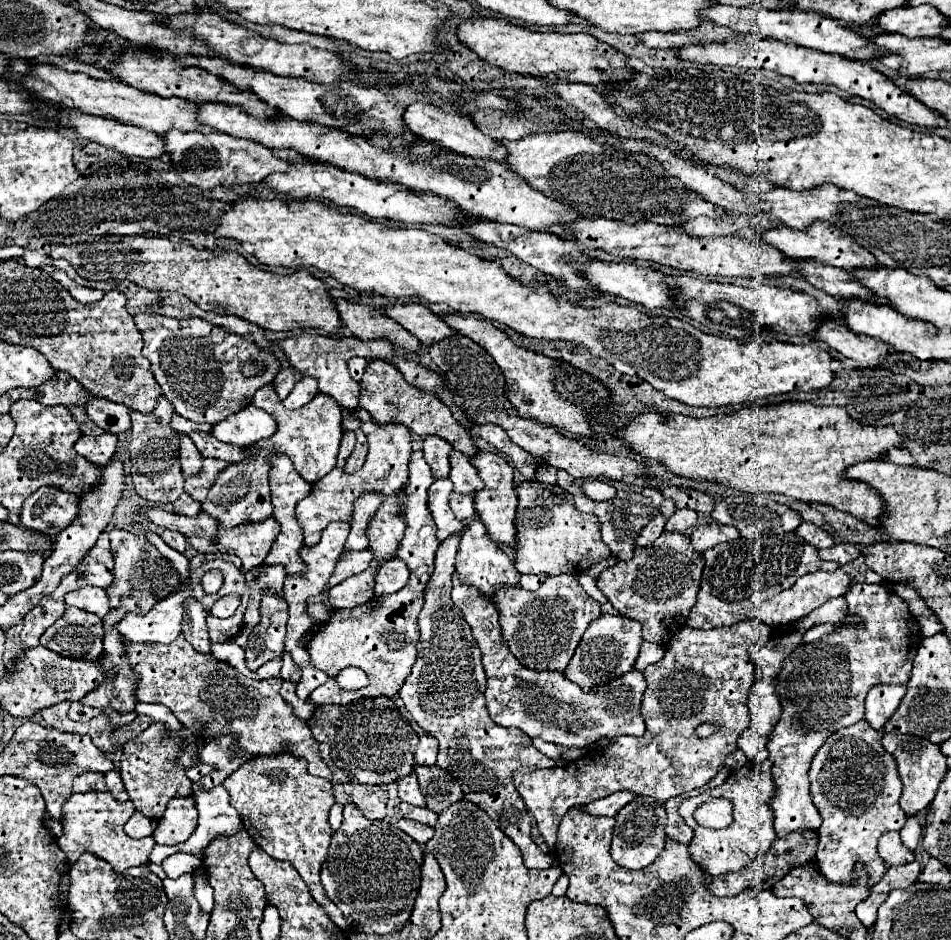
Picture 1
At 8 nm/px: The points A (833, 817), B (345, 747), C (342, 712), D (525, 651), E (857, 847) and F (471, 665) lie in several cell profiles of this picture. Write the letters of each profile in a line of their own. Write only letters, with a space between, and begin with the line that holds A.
A E
B C
D
F

